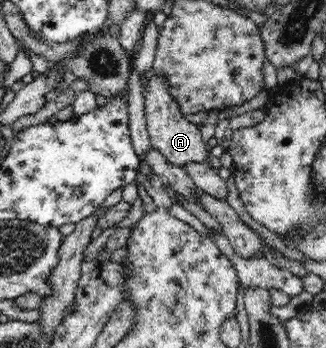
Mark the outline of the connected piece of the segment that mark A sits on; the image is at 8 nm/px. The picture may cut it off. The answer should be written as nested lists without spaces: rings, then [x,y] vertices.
[[[157,75],[151,77],[151,83],[145,95],[144,110],[151,145],[167,159],[169,165],[184,169],[189,163],[209,161],[210,148],[207,143],[203,142],[200,126],[194,125],[183,116],[184,113],[179,109],[177,101],[170,95],[162,77],[157,77]]]

